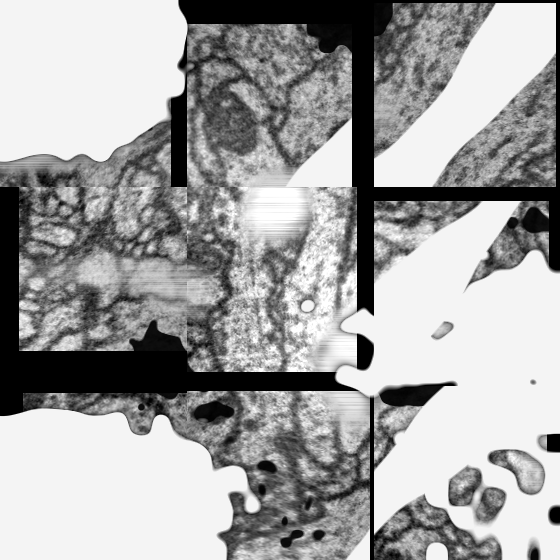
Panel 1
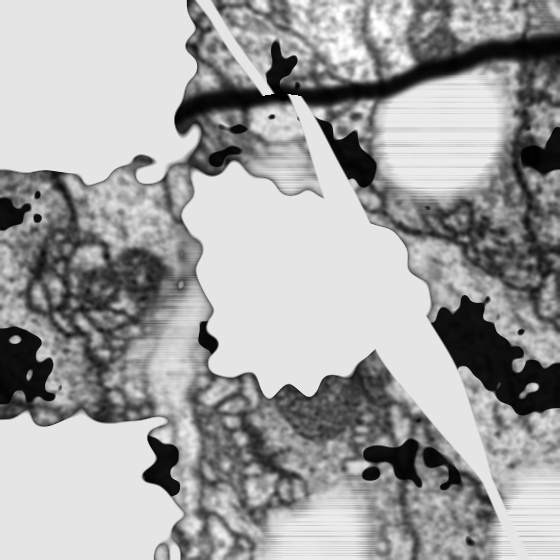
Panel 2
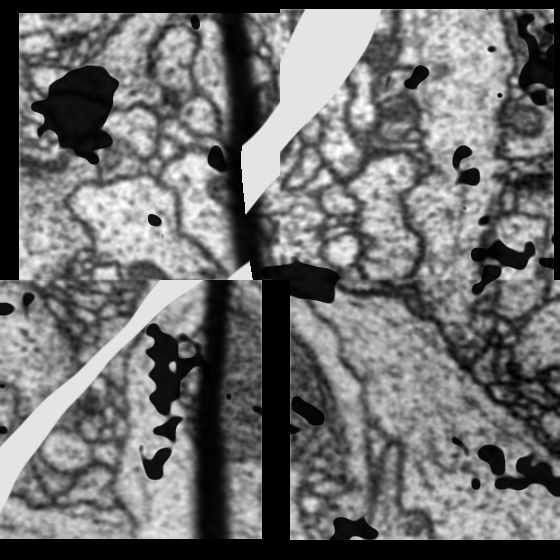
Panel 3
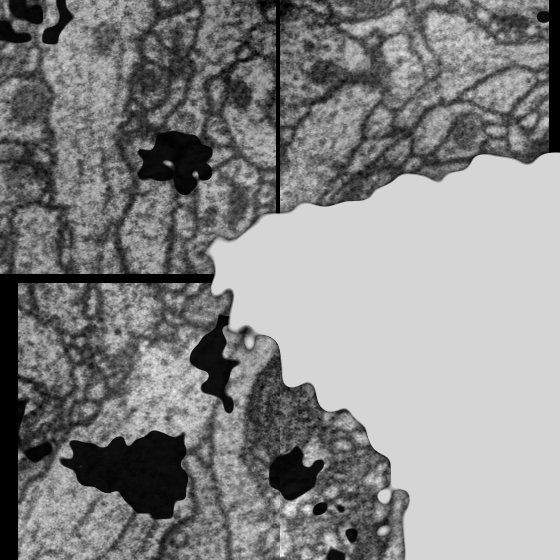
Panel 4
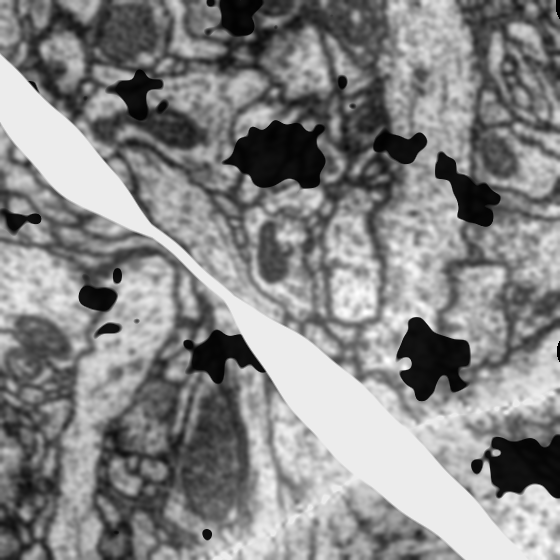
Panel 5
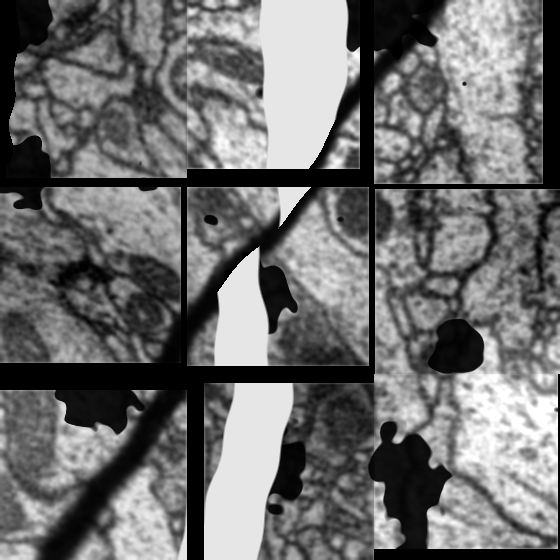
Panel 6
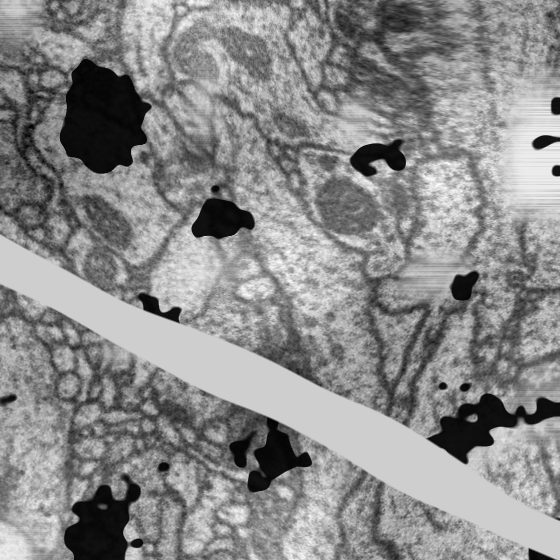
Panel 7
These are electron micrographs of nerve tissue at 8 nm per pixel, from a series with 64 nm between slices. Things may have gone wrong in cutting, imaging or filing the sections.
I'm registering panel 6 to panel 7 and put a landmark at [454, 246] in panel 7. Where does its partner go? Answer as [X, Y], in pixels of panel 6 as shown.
[470, 260]

